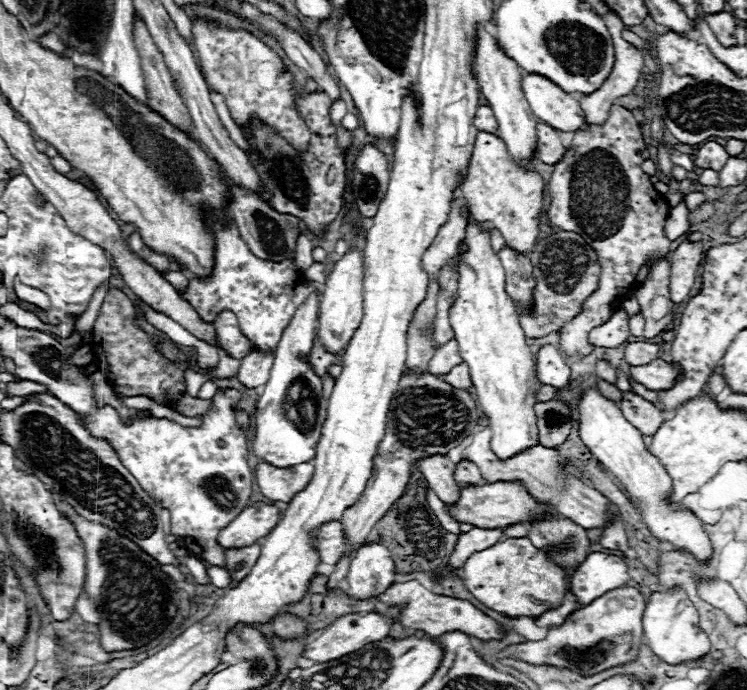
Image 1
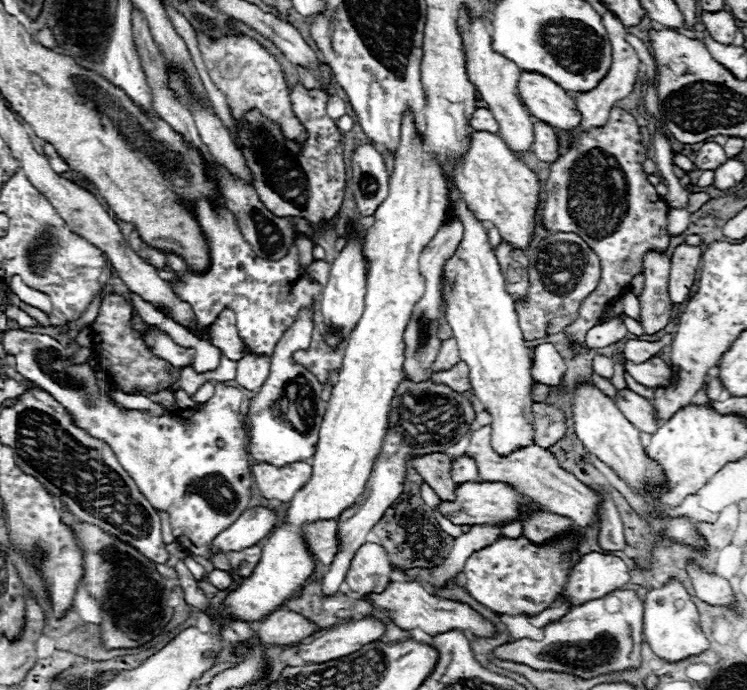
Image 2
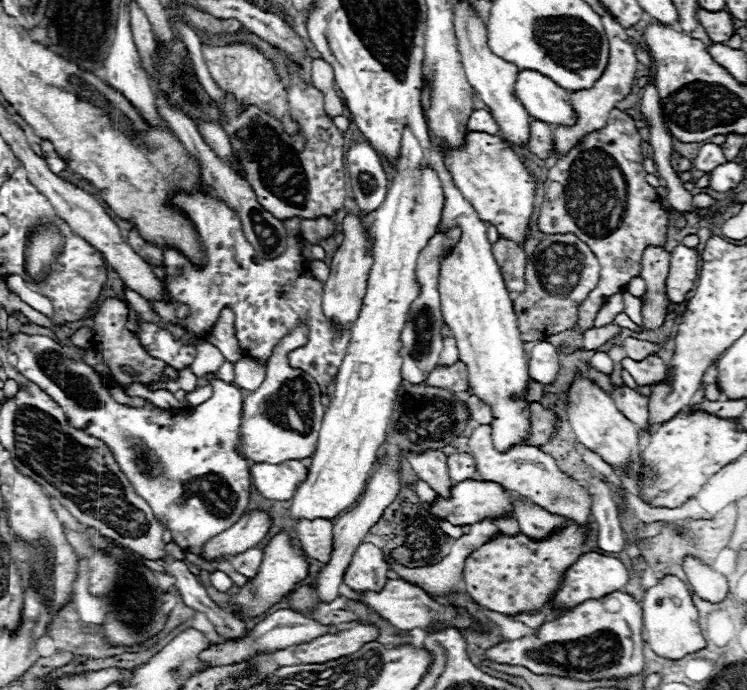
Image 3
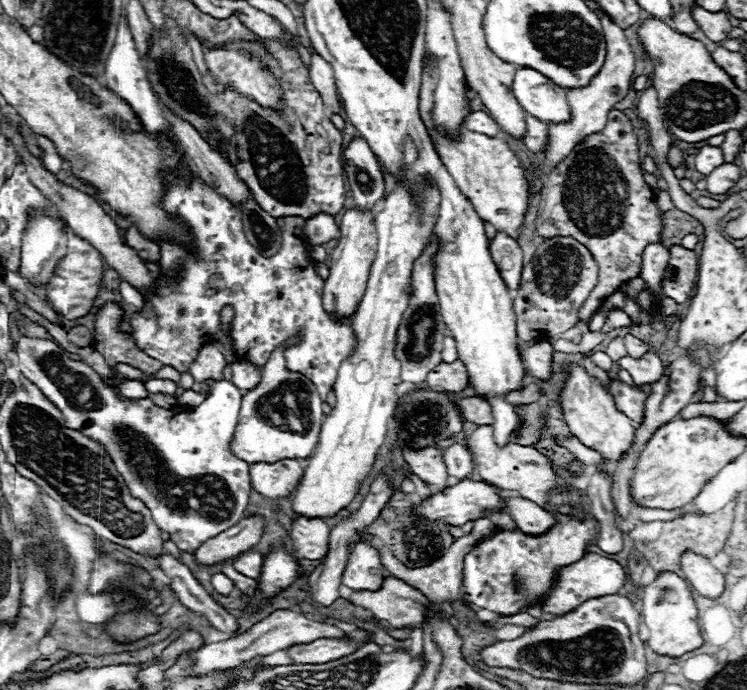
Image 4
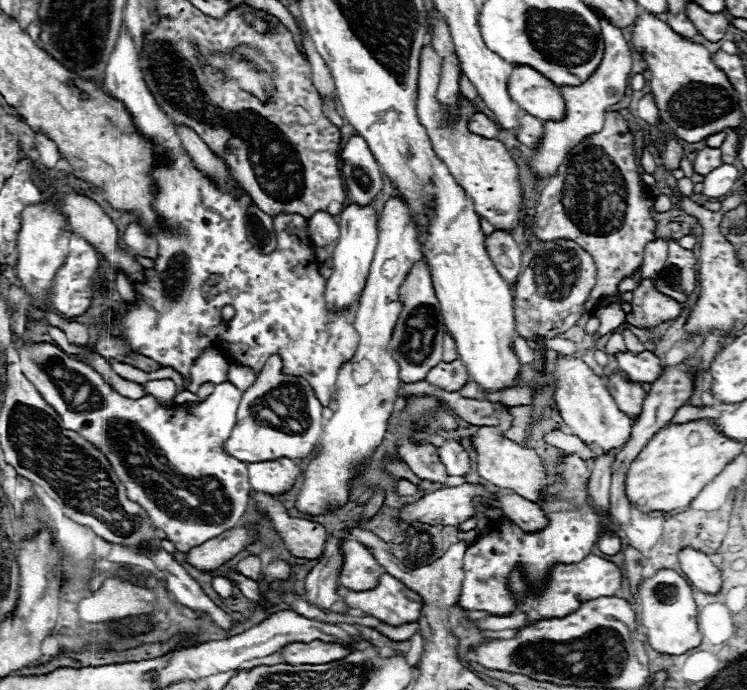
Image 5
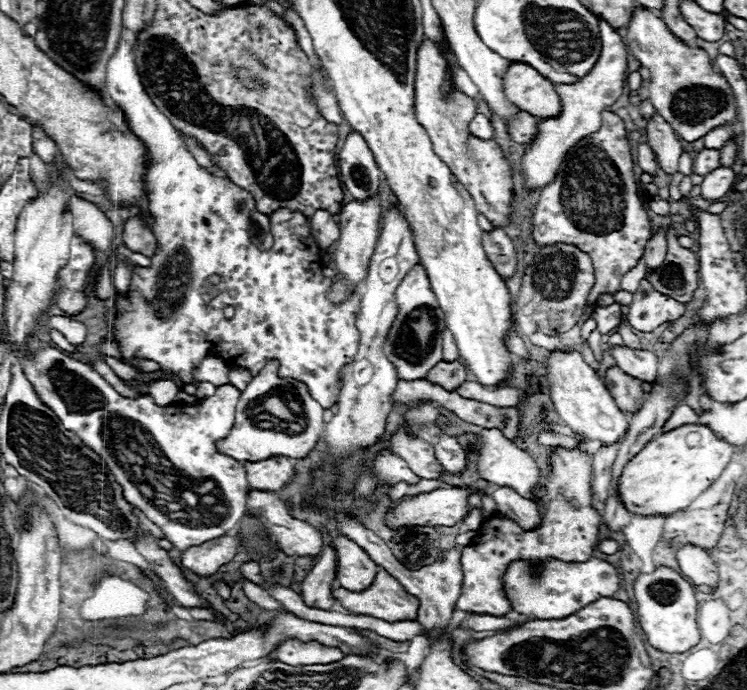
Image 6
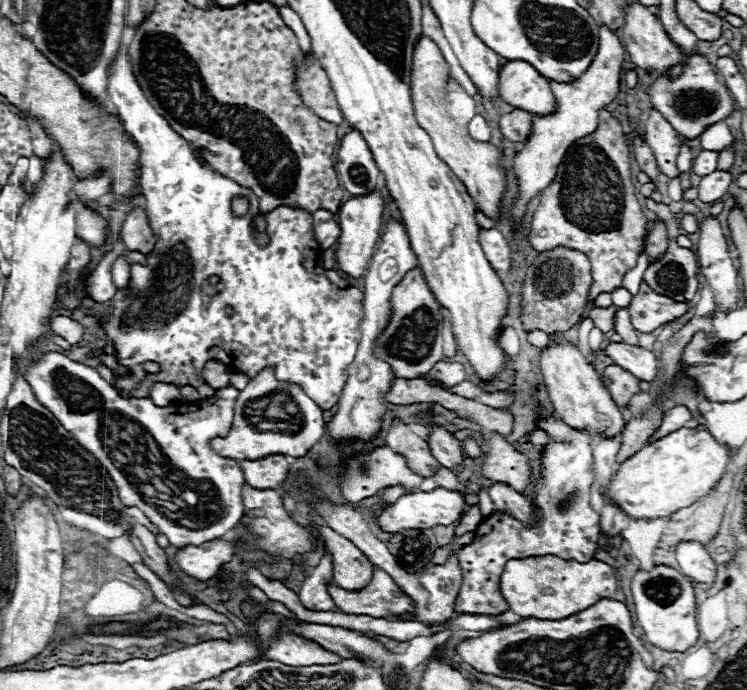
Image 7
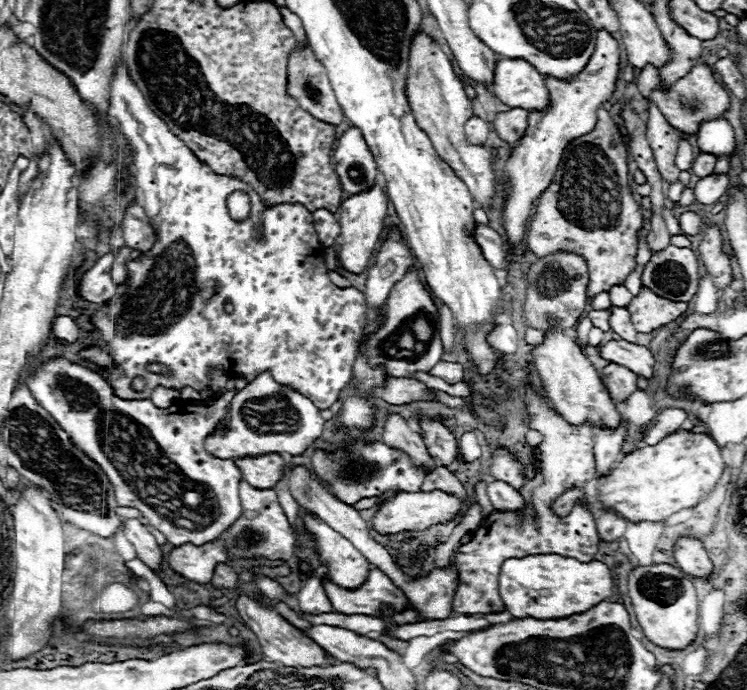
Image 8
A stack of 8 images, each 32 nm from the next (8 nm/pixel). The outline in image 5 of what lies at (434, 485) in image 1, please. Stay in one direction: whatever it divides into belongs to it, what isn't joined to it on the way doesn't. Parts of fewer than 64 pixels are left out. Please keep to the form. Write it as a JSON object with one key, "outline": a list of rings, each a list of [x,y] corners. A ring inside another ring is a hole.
{"outline":[[[402,438],[398,444],[398,452],[420,480],[436,482],[440,486],[446,484],[448,474],[444,470],[444,464],[440,462],[438,450],[432,444],[414,444],[408,438]]]}

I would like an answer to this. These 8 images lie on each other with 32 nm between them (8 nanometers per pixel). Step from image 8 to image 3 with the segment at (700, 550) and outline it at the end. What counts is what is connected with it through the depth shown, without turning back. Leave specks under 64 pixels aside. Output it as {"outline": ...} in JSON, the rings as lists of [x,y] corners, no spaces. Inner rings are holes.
{"outline":[[[698,558],[684,562],[684,572],[690,578],[692,590],[708,602],[722,602],[728,594],[728,582],[722,574],[716,574],[712,568],[704,566]]]}

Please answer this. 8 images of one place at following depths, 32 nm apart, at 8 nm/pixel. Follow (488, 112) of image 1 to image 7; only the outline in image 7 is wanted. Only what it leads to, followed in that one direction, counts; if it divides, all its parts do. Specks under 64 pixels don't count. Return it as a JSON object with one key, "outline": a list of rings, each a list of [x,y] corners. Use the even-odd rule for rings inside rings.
{"outline":[[[476,114],[476,116],[468,122],[468,134],[470,134],[474,140],[486,142],[486,140],[490,138],[490,132],[492,132],[492,128],[488,126],[486,118],[480,116],[480,114]]]}

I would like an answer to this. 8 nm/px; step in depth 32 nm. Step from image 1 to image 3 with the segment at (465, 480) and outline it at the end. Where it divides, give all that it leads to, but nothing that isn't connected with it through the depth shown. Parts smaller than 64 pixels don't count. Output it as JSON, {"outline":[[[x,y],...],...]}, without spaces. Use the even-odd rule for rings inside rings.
{"outline":[[[466,452],[450,454],[450,456],[448,456],[448,472],[450,472],[450,478],[456,480],[456,482],[474,480],[476,464],[474,464],[472,456],[466,454]]]}

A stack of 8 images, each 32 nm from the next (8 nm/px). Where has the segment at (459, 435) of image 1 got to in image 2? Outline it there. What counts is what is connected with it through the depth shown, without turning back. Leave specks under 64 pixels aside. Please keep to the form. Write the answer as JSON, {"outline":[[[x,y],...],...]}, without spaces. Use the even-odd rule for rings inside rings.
{"outline":[[[402,378],[396,390],[396,398],[392,400],[388,430],[386,430],[380,454],[376,456],[374,470],[368,478],[366,490],[354,506],[344,510],[344,514],[340,516],[342,520],[338,520],[342,550],[332,562],[332,570],[324,576],[324,586],[322,586],[324,596],[334,596],[338,592],[338,586],[344,582],[344,576],[348,572],[354,552],[366,542],[372,526],[384,516],[390,504],[402,494],[402,486],[406,480],[406,462],[414,456],[446,452],[450,446],[456,444],[454,440],[468,434],[474,418],[476,418],[476,412],[468,396],[452,390],[446,384],[434,384],[430,378],[424,382],[412,382],[408,378]]]}

